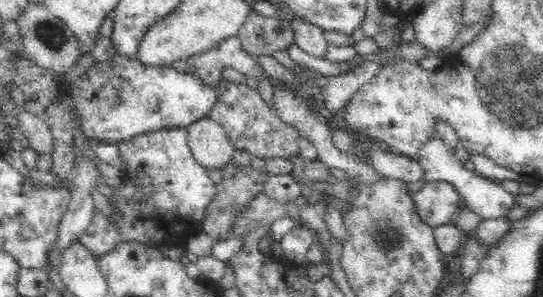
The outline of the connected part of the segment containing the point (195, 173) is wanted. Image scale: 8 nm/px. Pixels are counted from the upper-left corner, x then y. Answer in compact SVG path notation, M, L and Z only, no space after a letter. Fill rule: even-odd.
M170 128L122 140L119 149L120 185L112 187L112 213L102 215L94 207L90 223L79 243L97 259L119 244L140 244L164 250L185 245L188 231L200 229L206 209L214 199L215 184L193 159L187 144L187 128Z

